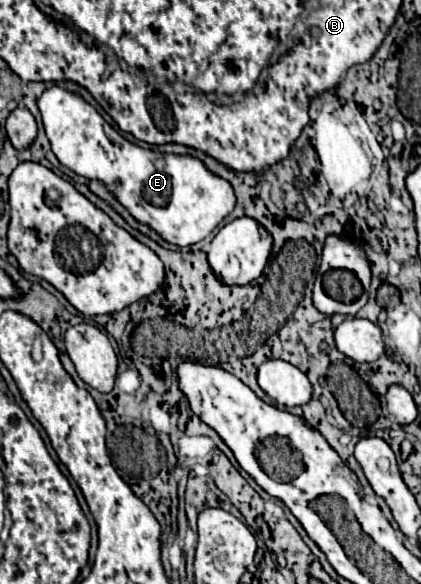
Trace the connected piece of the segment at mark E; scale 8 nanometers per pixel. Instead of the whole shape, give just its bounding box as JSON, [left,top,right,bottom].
[38,85,236,247]

